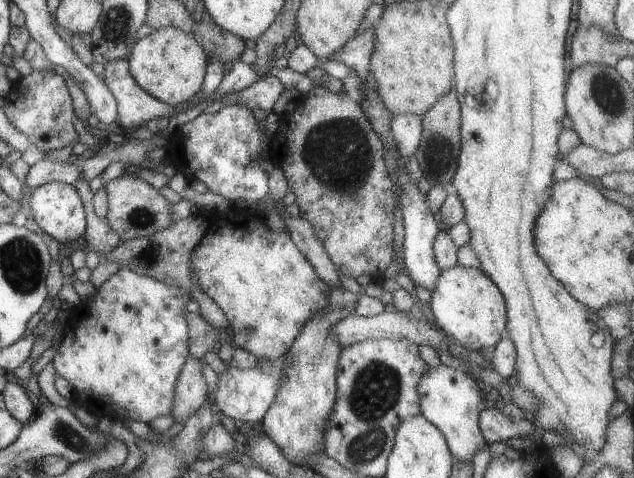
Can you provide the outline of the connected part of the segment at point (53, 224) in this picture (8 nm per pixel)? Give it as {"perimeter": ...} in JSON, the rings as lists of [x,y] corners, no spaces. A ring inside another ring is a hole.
{"perimeter":[[[60,181],[44,183],[31,190],[29,205],[32,217],[44,235],[52,236],[62,245],[65,242],[72,242],[85,234],[87,227],[87,216],[83,200],[80,198],[76,187]]]}

